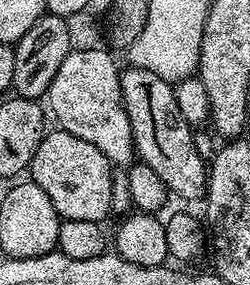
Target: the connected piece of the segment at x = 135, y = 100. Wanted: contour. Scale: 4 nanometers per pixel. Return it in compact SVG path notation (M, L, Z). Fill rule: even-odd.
M128 65L120 73L121 96L129 124L133 128L133 140L138 161L144 162L157 172L172 195L179 198L202 199L207 193L208 163L193 144L195 130L181 116L177 108L177 96L172 83L153 76L145 68Z

